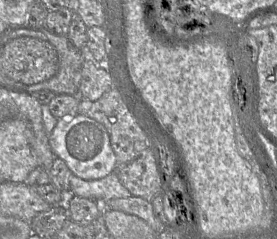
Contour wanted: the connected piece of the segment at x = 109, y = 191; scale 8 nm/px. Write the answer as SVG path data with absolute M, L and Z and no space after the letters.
M115 171L98 180L83 180L72 174L70 193L74 196L95 200L97 203L106 203L111 199L132 196L121 184Z

